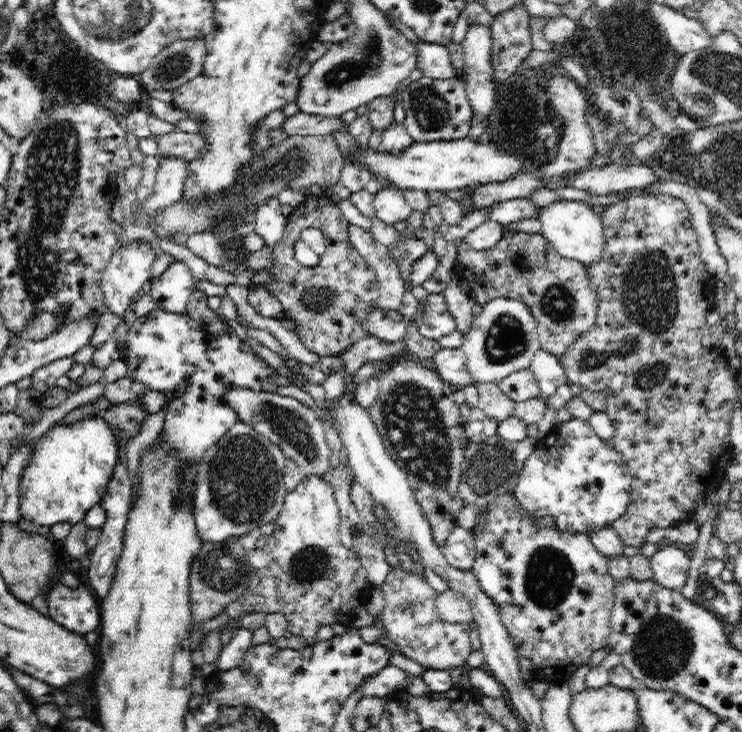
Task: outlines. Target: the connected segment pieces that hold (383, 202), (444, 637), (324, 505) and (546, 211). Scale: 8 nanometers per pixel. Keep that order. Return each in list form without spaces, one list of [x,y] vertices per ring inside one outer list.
[[[393,185],[383,187],[375,194],[373,206],[376,208],[376,217],[391,226],[395,222],[406,220],[412,212],[403,192]]]
[[[391,569],[381,584],[385,596],[385,607],[381,611],[387,637],[396,645],[398,653],[404,659],[414,661],[425,669],[450,670],[467,663],[468,657],[477,649],[474,632],[469,623],[452,623],[442,620],[436,610],[436,602],[441,597],[426,581],[424,573]]]
[[[308,476],[300,484],[285,494],[280,514],[275,520],[275,529],[259,549],[247,551],[245,560],[251,569],[249,584],[244,594],[234,601],[240,612],[281,614],[287,622],[290,635],[302,636],[307,646],[318,643],[314,640],[319,627],[332,624],[347,624],[352,608],[364,606],[372,584],[367,580],[367,571],[359,567],[357,556],[341,543],[341,516],[333,486],[323,477]]]
[[[560,200],[544,207],[539,219],[542,223],[542,236],[560,257],[578,261],[585,266],[595,264],[603,257],[606,247],[604,225],[601,217],[591,210],[590,205],[576,200]]]

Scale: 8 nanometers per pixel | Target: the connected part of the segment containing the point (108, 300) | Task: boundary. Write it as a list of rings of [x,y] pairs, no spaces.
[[[132,244],[126,249],[116,248],[112,258],[103,270],[101,286],[104,291],[104,305],[107,311],[114,316],[122,317],[132,310],[132,305],[141,294],[142,286],[148,282],[150,275],[150,264],[158,256],[159,252],[153,246]]]

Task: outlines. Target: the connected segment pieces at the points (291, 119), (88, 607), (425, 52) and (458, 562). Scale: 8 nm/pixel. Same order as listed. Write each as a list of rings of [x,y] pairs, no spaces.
[[[295,113],[287,116],[279,126],[289,136],[322,136],[329,135],[333,130],[346,128],[339,117],[324,117],[312,114]]]
[[[61,582],[49,584],[46,599],[48,599],[49,617],[62,628],[76,634],[85,635],[97,631],[100,624],[100,602],[94,598],[93,592],[84,585],[78,588],[68,588]]]
[[[418,43],[416,53],[418,53],[417,68],[422,70],[426,77],[438,80],[459,77],[447,45]]]
[[[456,525],[440,547],[444,560],[452,567],[472,571],[475,562],[475,542],[470,530]]]

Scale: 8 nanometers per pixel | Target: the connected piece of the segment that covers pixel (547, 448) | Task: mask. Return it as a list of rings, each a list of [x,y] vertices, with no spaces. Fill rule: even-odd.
[[[572,417],[569,421],[556,421],[551,431],[538,440],[536,450],[524,461],[511,494],[519,510],[528,518],[550,516],[554,523],[553,528],[559,532],[585,534],[590,537],[611,526],[614,520],[626,512],[631,502],[632,480],[630,467],[624,461],[622,454],[612,447],[612,443],[600,438],[588,421]]]

